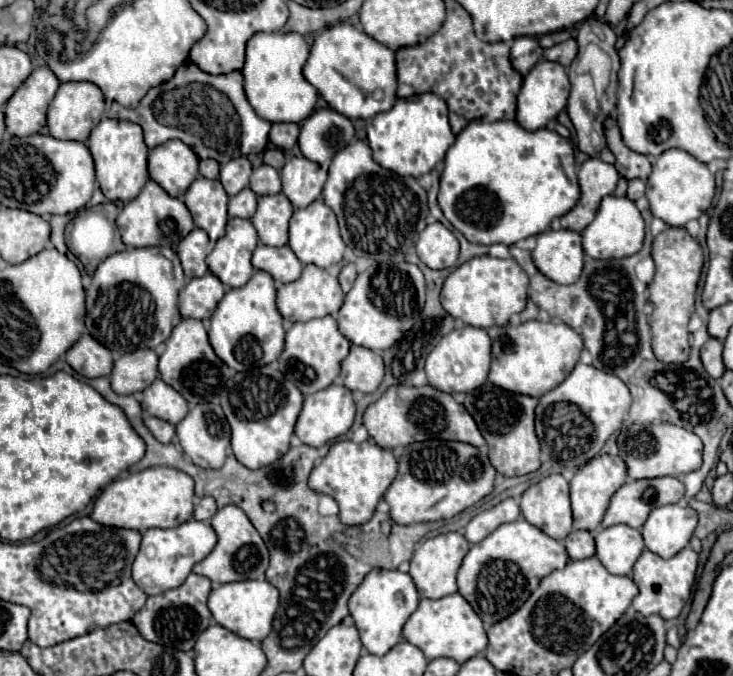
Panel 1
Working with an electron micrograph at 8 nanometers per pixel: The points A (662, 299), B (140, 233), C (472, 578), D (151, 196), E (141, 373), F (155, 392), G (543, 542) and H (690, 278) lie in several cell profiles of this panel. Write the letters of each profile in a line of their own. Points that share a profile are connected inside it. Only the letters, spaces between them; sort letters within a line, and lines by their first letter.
A H
B D
C G
E
F

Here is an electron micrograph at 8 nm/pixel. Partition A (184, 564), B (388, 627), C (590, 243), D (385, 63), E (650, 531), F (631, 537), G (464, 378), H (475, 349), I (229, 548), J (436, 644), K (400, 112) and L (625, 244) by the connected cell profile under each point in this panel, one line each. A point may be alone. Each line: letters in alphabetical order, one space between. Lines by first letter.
A
B
C L
D
E
F
G H
I
J
K

